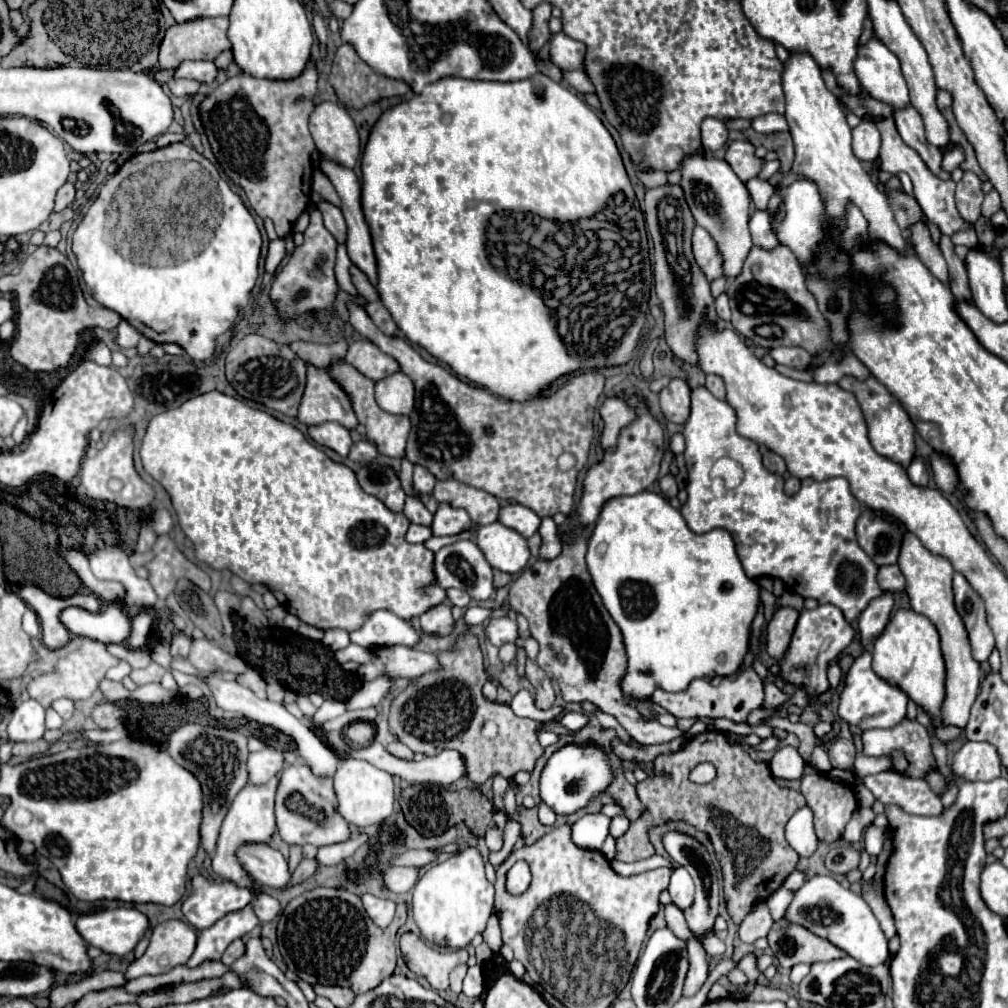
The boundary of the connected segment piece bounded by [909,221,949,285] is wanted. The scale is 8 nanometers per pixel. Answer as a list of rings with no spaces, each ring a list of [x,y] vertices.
[[[917,221],[911,227],[911,251],[915,257],[919,257],[921,263],[925,263],[925,267],[937,277],[941,279],[941,283],[949,285],[949,271],[947,271],[947,263],[945,257],[941,255],[939,245],[935,243],[935,239],[931,237],[931,231],[927,227],[925,221]]]

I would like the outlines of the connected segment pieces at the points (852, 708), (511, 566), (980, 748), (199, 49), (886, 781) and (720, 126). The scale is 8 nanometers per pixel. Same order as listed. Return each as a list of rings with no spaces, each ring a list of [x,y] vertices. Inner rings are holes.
[[[865,651],[855,659],[855,663],[851,665],[845,677],[845,685],[839,701],[839,717],[847,721],[851,727],[859,727],[861,731],[871,727],[895,727],[905,719],[907,703],[909,703],[909,697],[899,687],[889,685],[887,681],[883,681],[873,673],[871,655],[869,651]]]
[[[499,521],[477,527],[477,545],[491,567],[511,575],[521,573],[529,561],[527,539]]]
[[[967,741],[953,757],[953,771],[967,781],[991,781],[1001,775],[1003,765],[991,743]]]
[[[213,17],[213,19],[193,19],[185,23],[177,23],[167,29],[163,41],[161,41],[161,53],[159,53],[159,65],[161,69],[175,69],[181,61],[187,59],[203,59],[203,61],[213,61],[219,53],[225,49],[231,49],[231,43],[227,39],[227,27],[229,19],[227,17]]]
[[[885,771],[859,779],[877,801],[885,805],[899,805],[905,813],[937,817],[945,811],[941,799],[931,791],[923,779],[909,779],[897,771]]]
[[[705,117],[701,123],[701,141],[707,151],[717,151],[727,143],[727,127],[723,121]]]

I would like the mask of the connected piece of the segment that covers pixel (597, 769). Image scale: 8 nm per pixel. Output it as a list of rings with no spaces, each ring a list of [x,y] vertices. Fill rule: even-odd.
[[[593,741],[585,743],[567,743],[559,747],[549,761],[545,763],[539,779],[539,795],[541,801],[547,803],[559,815],[571,815],[587,805],[591,805],[605,789],[613,783],[615,775],[611,769],[609,755],[603,747]]]

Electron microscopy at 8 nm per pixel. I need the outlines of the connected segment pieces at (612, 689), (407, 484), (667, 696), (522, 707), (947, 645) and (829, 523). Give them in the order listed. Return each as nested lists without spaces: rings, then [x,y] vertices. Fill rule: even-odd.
[[[557,513],[553,521],[561,525],[563,553],[549,561],[535,561],[511,583],[509,589],[509,607],[527,619],[531,637],[539,643],[537,665],[559,683],[561,695],[567,703],[585,699],[595,703],[605,713],[613,715],[625,731],[643,745],[669,743],[683,733],[679,729],[663,727],[659,721],[645,721],[633,703],[625,703],[625,693],[619,687],[627,657],[621,631],[607,613],[587,571],[585,551],[591,527],[567,529],[563,527],[569,525],[567,517],[561,513]],[[565,539],[569,539],[569,543],[565,543]]]
[[[407,459],[401,461],[399,479],[401,479],[401,485],[403,485],[405,493],[407,493],[407,495],[415,495],[415,491],[413,491],[413,463],[409,463]]]
[[[741,669],[735,677],[727,677],[719,685],[711,685],[709,679],[695,679],[689,685],[689,689],[683,691],[683,693],[655,691],[651,701],[665,707],[675,717],[693,717],[693,719],[725,717],[725,719],[731,719],[731,721],[737,721],[737,723],[745,723],[751,711],[763,707],[765,691],[763,691],[761,677],[753,669]]]
[[[521,689],[521,691],[513,697],[511,709],[513,709],[513,713],[519,715],[519,717],[531,717],[531,719],[538,722],[555,720],[558,715],[560,716],[566,712],[566,708],[561,706],[552,707],[547,711],[539,711],[539,709],[535,707],[535,703],[533,703],[533,699],[531,699],[531,695],[529,695],[527,689]]]
[[[909,531],[905,533],[905,539],[903,539],[899,567],[907,579],[907,595],[911,599],[913,611],[925,615],[941,635],[941,649],[943,649],[945,667],[947,667],[947,679],[945,679],[947,695],[943,703],[943,723],[965,727],[969,719],[969,709],[979,691],[979,681],[983,677],[983,671],[981,671],[981,665],[973,659],[965,623],[961,615],[957,615],[957,609],[953,603],[953,587],[951,587],[953,567],[945,557],[933,555],[929,549],[925,549],[921,541]]]
[[[697,387],[691,393],[691,417],[685,423],[685,461],[687,461],[687,493],[689,499],[681,507],[681,515],[685,517],[687,525],[695,533],[705,533],[715,527],[727,529],[737,545],[739,559],[743,563],[745,573],[751,579],[757,577],[779,577],[785,581],[791,591],[795,591],[801,597],[817,599],[819,603],[831,603],[839,607],[849,623],[853,623],[865,607],[877,599],[877,595],[883,595],[883,589],[877,583],[879,567],[865,555],[865,551],[859,547],[855,539],[855,521],[861,513],[861,503],[851,495],[849,483],[841,477],[827,479],[827,481],[813,481],[805,479],[801,483],[801,489],[797,495],[785,495],[783,491],[783,477],[773,475],[765,469],[759,453],[759,445],[751,439],[741,437],[735,431],[735,411],[729,407],[727,401],[721,401],[713,397],[705,387]],[[719,457],[731,457],[735,459],[745,475],[739,487],[725,489],[719,479],[709,479],[709,471],[713,463]]]

